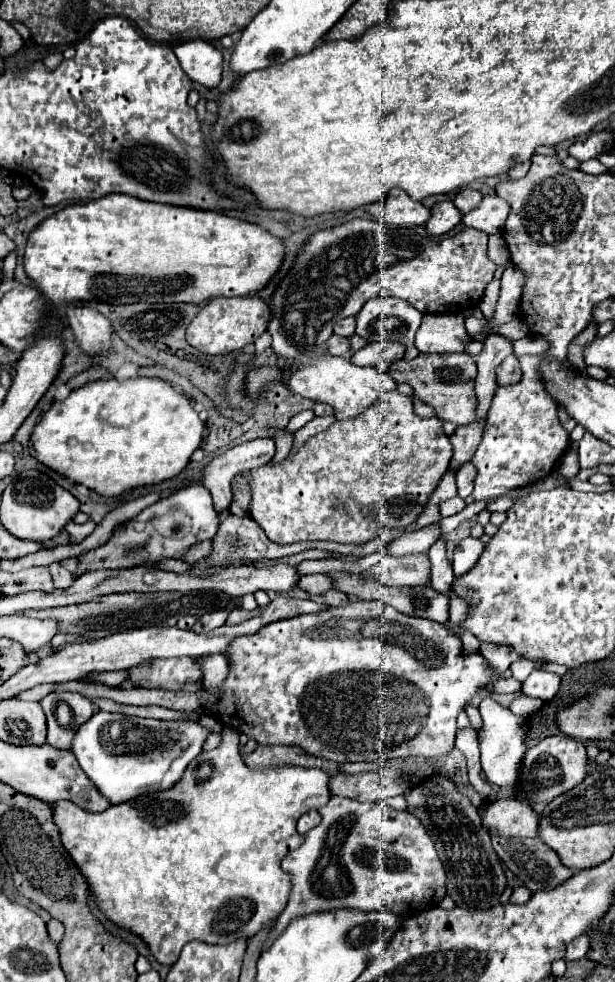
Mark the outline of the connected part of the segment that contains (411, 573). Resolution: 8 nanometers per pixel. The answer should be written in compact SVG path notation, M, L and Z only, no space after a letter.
M386 555L376 567L368 571L388 587L416 587L430 583L428 555Z

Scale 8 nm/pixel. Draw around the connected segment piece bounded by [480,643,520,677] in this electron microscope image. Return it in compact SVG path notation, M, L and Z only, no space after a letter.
M482 643L480 655L490 663L490 671L494 671L494 675L498 677L504 677L510 663L520 659L520 655L514 649L504 645L492 645L492 643Z

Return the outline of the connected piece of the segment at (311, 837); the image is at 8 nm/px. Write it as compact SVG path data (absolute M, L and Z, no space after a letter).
M332 795L330 801L318 809L318 813L322 815L320 825L308 831L306 841L298 849L290 851L282 861L282 869L290 873L292 889L290 889L290 899L286 909L278 917L274 931L264 943L264 951L286 929L286 925L300 915L352 907L366 913L390 911L408 917L432 909L442 897L446 897L444 865L436 855L434 843L428 837L422 823L408 811L398 811L380 803L362 803L356 799L344 799Z

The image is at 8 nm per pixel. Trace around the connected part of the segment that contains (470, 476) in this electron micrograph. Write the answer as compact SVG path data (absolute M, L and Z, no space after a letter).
M464 463L464 467L456 473L456 487L458 487L458 497L468 497L472 493L476 469L472 463Z

